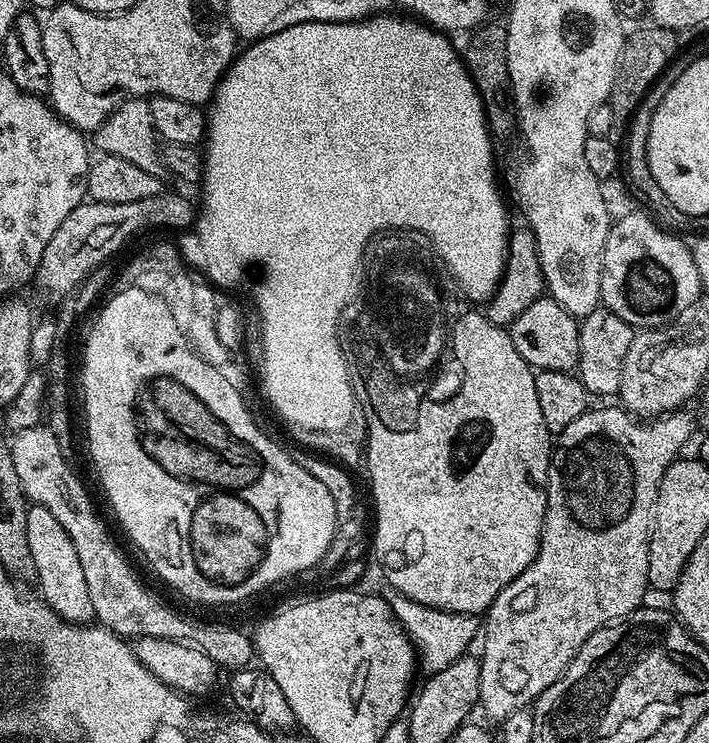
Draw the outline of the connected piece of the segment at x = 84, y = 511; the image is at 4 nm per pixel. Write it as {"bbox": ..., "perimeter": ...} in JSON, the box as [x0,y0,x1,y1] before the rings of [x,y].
{"bbox":[10,426,254,670],"perimeter":[[[46,426],[27,428],[15,433],[11,437],[10,447],[14,458],[14,470],[18,470],[18,478],[22,482],[22,490],[25,497],[32,504],[41,504],[54,518],[58,518],[62,530],[70,534],[70,542],[74,542],[74,550],[78,553],[78,562],[82,562],[82,574],[86,577],[86,590],[90,590],[90,603],[94,605],[94,617],[103,627],[110,629],[121,638],[139,638],[149,636],[150,638],[166,638],[177,640],[183,644],[193,644],[206,658],[210,658],[221,669],[235,670],[249,667],[254,660],[254,640],[251,635],[239,632],[228,624],[195,624],[184,616],[179,616],[172,608],[167,608],[150,589],[144,588],[142,581],[136,577],[134,569],[128,565],[124,552],[112,541],[108,528],[96,517],[96,508],[88,497],[82,481],[76,477],[76,472],[71,468],[69,457],[64,456],[54,434]]]}

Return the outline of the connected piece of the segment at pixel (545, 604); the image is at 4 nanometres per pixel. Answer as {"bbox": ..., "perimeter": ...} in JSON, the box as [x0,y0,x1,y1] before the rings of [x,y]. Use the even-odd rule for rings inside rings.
{"bbox":[479,407,692,722],"perimeter":[[[589,407],[587,412],[583,412],[566,430],[558,433],[554,440],[552,449],[552,461],[548,467],[548,501],[546,502],[546,514],[544,515],[544,525],[542,526],[542,538],[538,546],[538,554],[498,598],[488,607],[486,619],[482,624],[482,640],[484,636],[484,653],[479,653],[480,661],[480,702],[479,707],[484,708],[484,712],[490,719],[502,722],[510,714],[518,710],[535,705],[536,700],[550,687],[566,670],[568,663],[582,650],[582,642],[590,638],[598,629],[606,624],[622,620],[645,603],[644,595],[650,592],[648,583],[648,535],[652,533],[652,512],[656,509],[656,499],[658,490],[662,482],[662,474],[681,455],[684,443],[692,436],[692,416],[688,410],[677,410],[669,412],[666,416],[645,422],[637,418],[623,407],[616,408],[596,408]]]}

